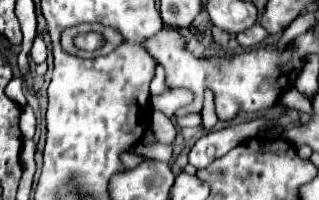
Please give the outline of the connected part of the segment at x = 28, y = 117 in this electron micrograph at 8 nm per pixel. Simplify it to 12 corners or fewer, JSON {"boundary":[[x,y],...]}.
{"boundary":[[29,105],[21,108],[19,128],[24,138],[36,132],[36,118]]}

